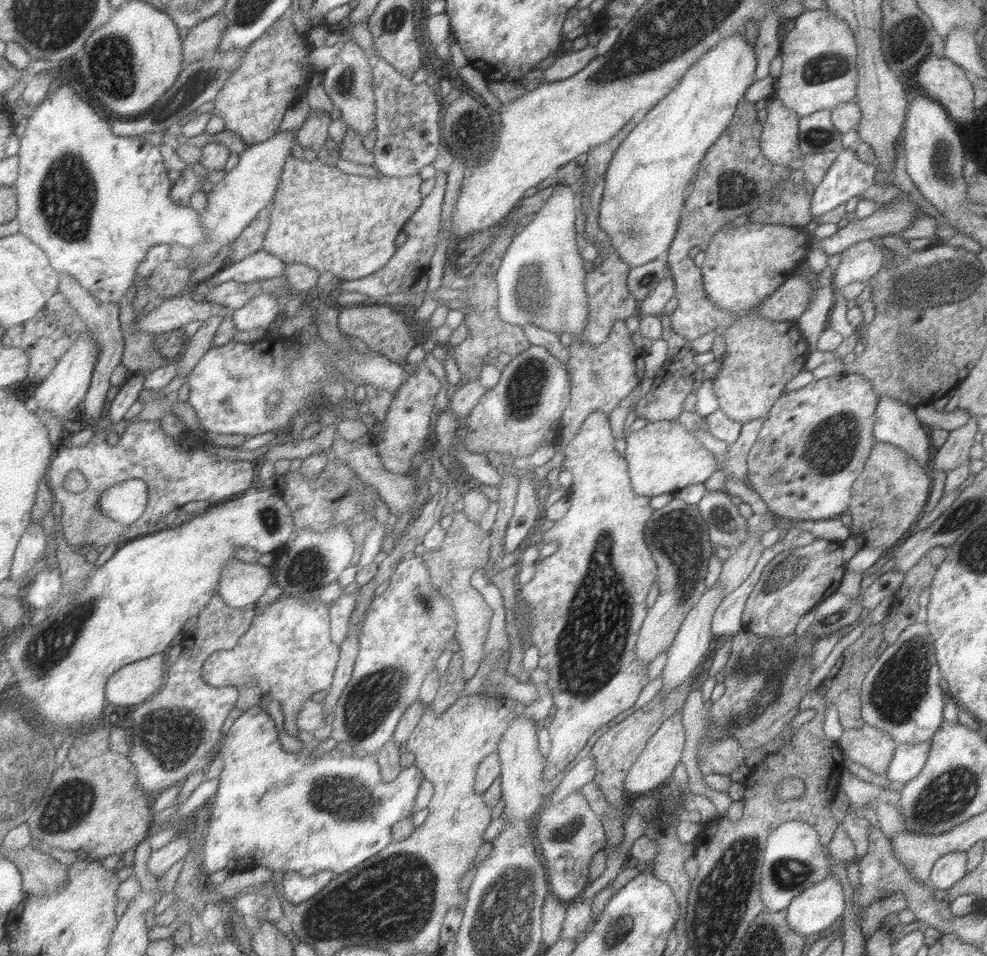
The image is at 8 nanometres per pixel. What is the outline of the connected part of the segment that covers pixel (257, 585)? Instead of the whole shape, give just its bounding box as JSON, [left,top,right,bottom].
[219,560,275,608]

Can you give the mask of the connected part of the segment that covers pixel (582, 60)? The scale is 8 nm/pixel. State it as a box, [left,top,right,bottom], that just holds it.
[543,46,599,84]

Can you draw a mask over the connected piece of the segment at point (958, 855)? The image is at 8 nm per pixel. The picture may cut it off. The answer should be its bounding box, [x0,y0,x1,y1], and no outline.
[929,852,969,892]

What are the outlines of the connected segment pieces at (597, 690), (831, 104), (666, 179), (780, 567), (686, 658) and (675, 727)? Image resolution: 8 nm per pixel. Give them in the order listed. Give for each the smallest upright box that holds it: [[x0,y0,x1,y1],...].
[[517,412,655,780],[773,10,859,118],[599,34,755,268],[743,540,845,636],[657,582,725,696],[627,712,683,796]]

